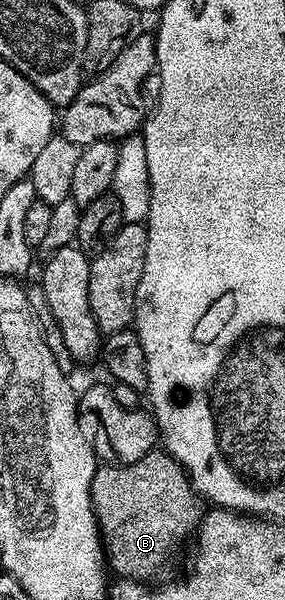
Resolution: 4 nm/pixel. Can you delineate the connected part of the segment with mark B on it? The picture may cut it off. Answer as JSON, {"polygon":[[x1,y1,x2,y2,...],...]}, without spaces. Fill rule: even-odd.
{"polygon":[[166,451,146,453,137,459,137,463,110,464,100,464,96,468,91,484,91,506,95,512,95,522,99,524,99,539,103,542,105,561,116,578,147,583,150,577,157,576,166,567,175,548,198,530,199,522,205,516,205,505,191,485,187,472]]}

